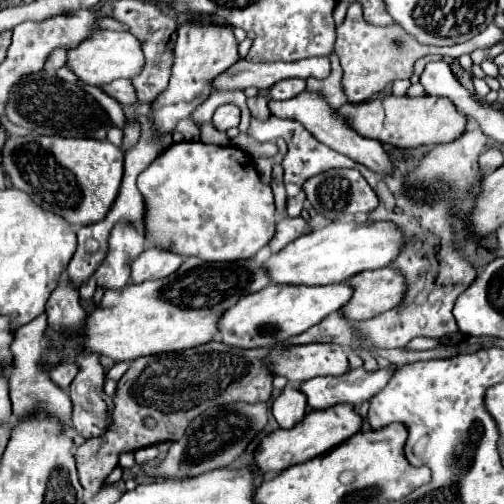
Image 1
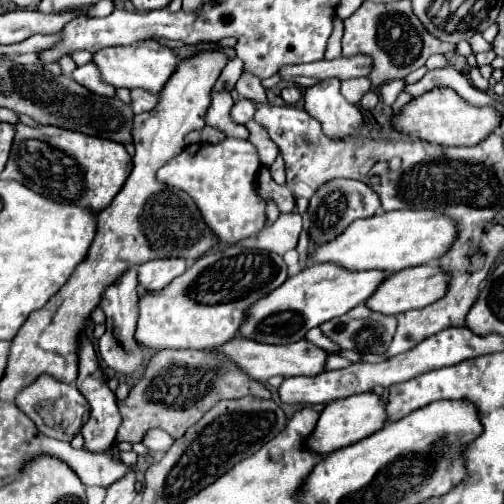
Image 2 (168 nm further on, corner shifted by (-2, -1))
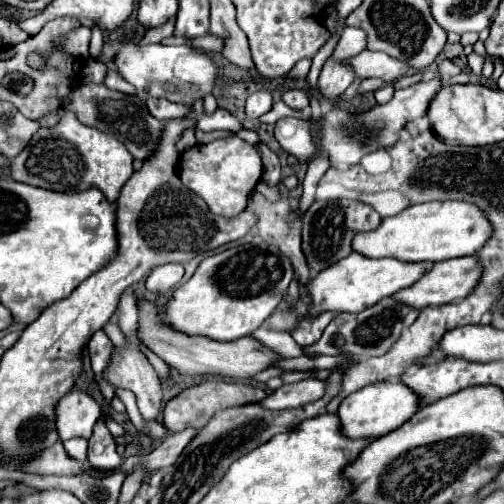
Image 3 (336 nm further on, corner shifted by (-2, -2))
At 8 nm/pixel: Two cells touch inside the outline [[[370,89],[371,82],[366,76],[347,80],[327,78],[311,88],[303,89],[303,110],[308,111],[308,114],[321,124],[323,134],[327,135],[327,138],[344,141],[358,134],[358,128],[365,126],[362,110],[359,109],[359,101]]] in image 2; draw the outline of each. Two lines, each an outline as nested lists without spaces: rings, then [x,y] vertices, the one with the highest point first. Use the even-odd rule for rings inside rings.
[[[366,76],[341,80],[340,93],[342,93],[344,99],[351,104],[359,105],[361,98],[363,98],[364,94],[370,89],[371,82]]]
[[[327,78],[308,89],[303,89],[304,108],[321,124],[327,138],[347,140],[365,126],[359,105],[351,104],[340,93],[341,80]]]

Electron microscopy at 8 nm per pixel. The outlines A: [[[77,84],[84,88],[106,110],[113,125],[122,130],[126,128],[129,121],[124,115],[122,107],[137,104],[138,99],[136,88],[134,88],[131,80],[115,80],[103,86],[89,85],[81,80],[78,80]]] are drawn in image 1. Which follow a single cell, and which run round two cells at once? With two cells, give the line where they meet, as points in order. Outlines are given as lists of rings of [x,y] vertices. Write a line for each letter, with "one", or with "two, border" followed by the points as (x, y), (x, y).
A: two, border (101, 86), (106, 93), (123, 105)

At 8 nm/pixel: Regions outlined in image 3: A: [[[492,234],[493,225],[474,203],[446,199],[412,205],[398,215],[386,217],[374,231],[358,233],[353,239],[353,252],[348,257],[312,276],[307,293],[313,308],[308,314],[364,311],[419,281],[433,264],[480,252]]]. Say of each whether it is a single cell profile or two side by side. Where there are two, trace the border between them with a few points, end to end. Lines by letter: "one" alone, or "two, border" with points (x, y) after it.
A: two, border (353, 251), (356, 250), (369, 257), (392, 256), (399, 260), (428, 261), (432, 264)

